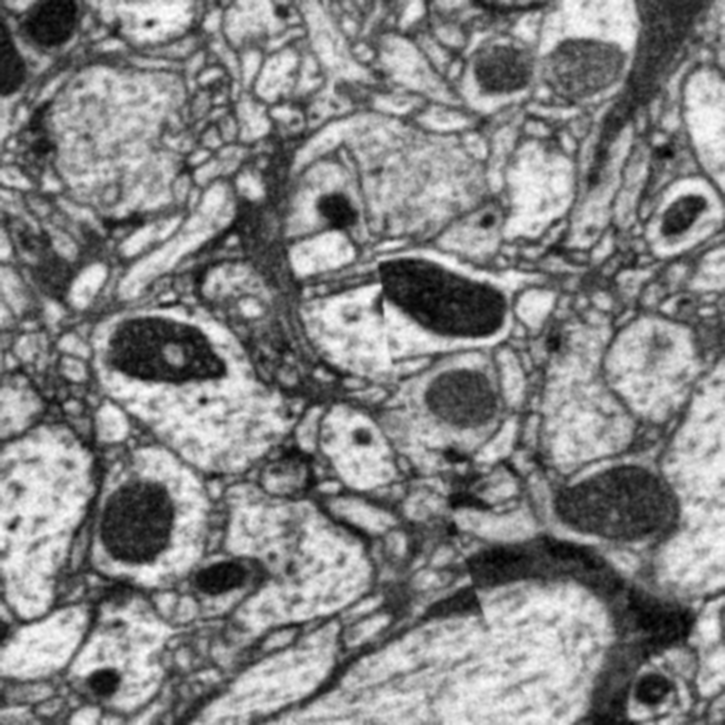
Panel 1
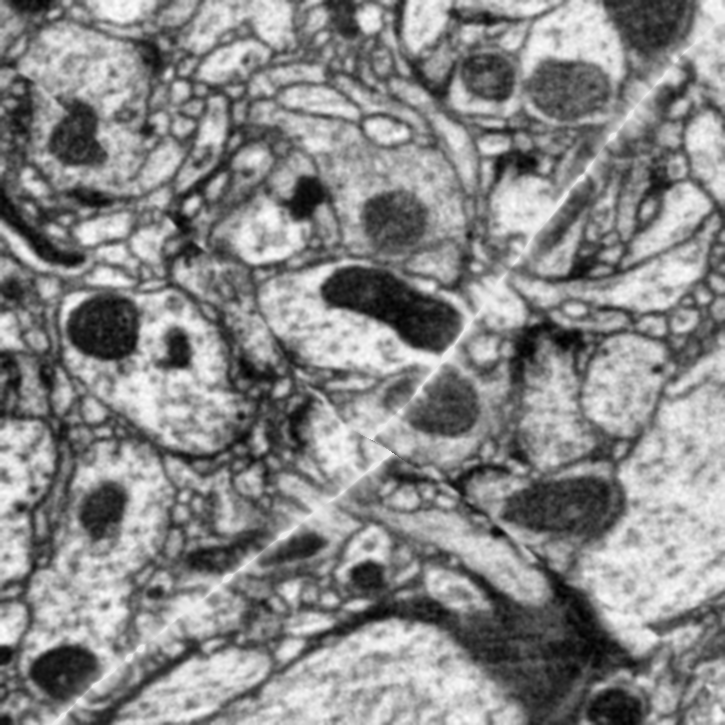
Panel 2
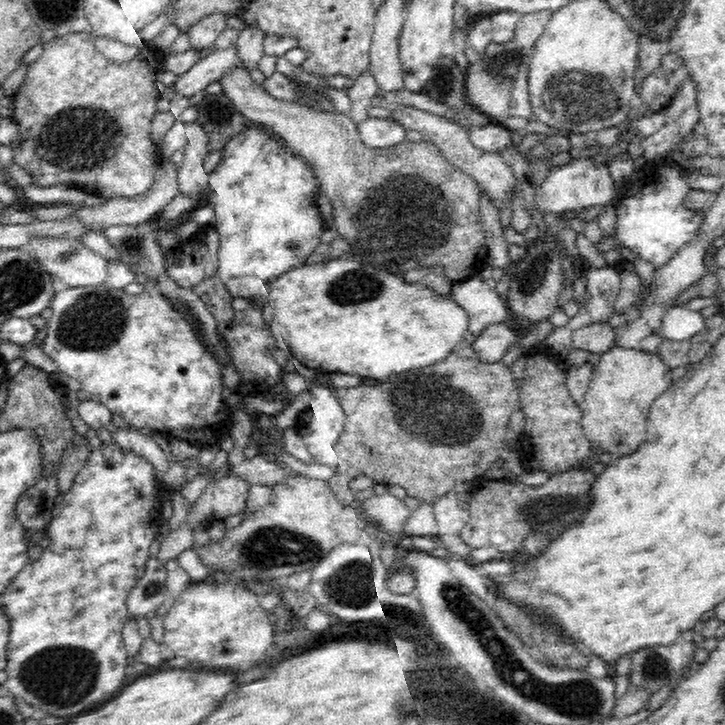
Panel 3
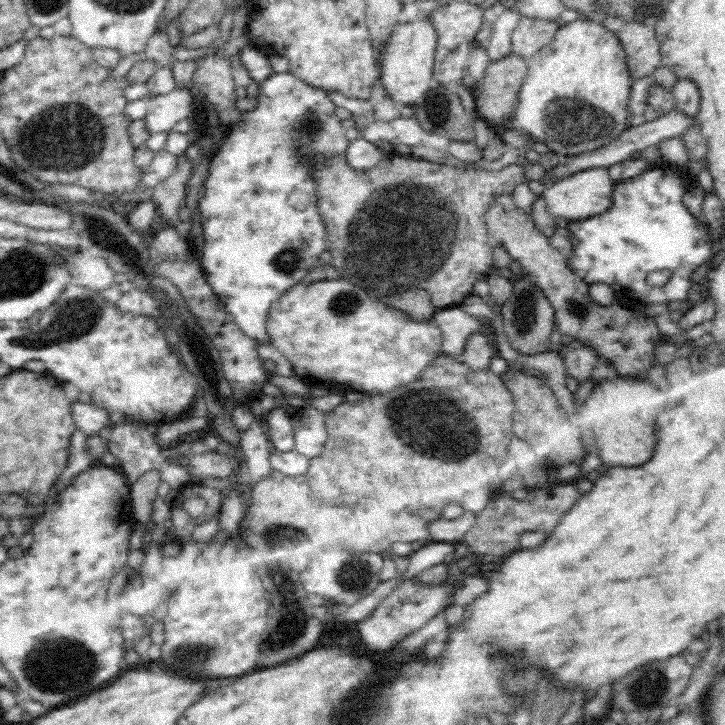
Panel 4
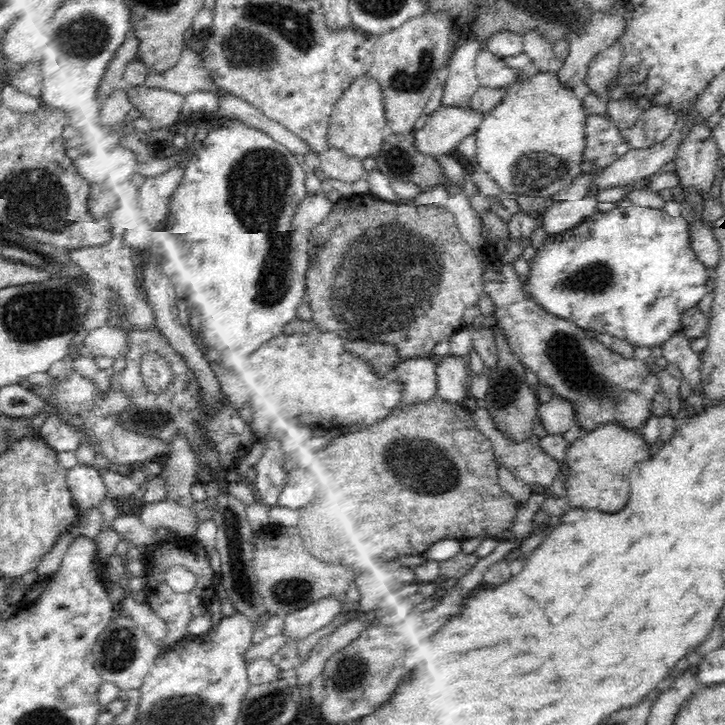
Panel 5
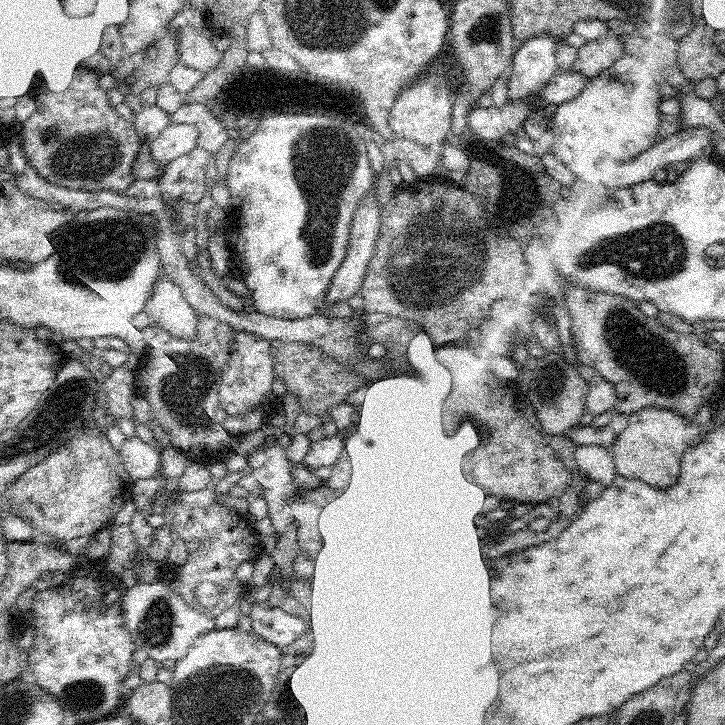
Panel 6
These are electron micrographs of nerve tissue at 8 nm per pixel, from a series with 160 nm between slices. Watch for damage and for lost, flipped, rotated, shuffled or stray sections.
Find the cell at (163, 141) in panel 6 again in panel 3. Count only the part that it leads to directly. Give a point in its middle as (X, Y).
(208, 70)

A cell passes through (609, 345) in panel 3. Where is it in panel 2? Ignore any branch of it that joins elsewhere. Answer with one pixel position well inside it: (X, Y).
(598, 322)

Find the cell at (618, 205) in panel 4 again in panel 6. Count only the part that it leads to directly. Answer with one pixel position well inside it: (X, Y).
(646, 243)

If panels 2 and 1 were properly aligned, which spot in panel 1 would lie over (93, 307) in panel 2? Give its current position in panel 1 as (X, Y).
(112, 328)

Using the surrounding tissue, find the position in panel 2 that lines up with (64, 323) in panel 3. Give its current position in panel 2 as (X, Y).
(65, 327)

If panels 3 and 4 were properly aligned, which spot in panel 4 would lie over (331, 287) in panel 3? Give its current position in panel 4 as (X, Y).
(327, 299)

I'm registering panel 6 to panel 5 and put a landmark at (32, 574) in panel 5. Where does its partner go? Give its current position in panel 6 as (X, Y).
(79, 536)

